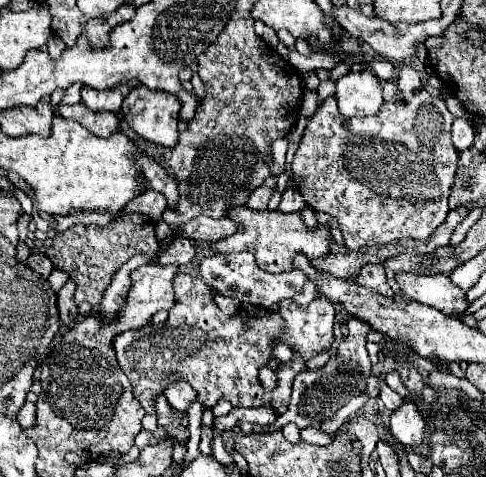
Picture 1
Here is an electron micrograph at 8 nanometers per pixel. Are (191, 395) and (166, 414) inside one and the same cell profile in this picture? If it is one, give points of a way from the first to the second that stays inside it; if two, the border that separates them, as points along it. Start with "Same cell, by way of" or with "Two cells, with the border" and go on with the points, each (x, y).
Two cells, with the border (163, 394), (165, 395), (165, 398), (167, 398), (167, 400), (169, 401), (169, 404), (171, 404), (171, 406), (176, 410), (176, 413), (178, 415)

